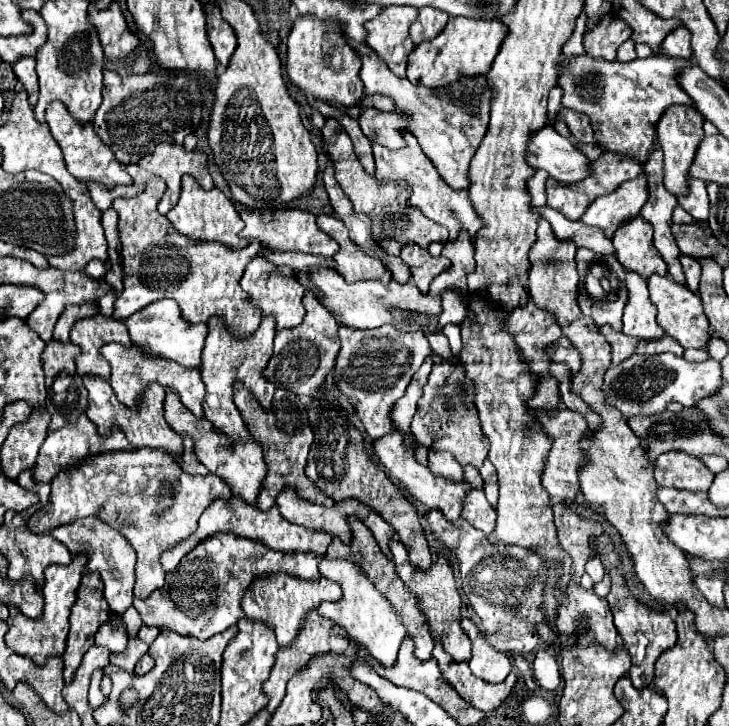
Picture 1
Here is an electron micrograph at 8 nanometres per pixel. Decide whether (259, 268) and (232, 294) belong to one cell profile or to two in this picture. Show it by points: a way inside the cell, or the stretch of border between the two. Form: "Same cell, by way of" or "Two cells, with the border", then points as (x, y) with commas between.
Two cells, with the border (260, 255), (247, 266), (240, 285), (244, 290), (245, 296), (249, 297), (249, 304), (256, 308), (257, 312), (260, 313), (260, 317), (263, 318)

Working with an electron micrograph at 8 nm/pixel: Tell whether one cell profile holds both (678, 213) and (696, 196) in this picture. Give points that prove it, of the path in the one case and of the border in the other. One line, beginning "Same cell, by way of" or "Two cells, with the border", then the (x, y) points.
Two cells, with the border (678, 205), (681, 206), (683, 210), (686, 210), (689, 214), (691, 214), (693, 218), (696, 218), (700, 221), (707, 221)

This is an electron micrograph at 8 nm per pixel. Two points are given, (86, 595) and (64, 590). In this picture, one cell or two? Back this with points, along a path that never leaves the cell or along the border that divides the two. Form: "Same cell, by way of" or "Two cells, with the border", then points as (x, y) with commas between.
Two cells, with the border (61, 657), (66, 650), (68, 619), (71, 608), (77, 601), (77, 590), (79, 589), (82, 575), (86, 571)

